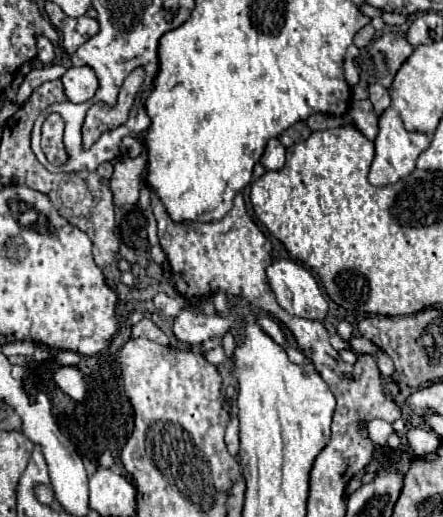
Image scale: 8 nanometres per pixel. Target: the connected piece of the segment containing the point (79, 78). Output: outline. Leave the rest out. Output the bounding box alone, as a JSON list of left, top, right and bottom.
[63,66,99,102]

